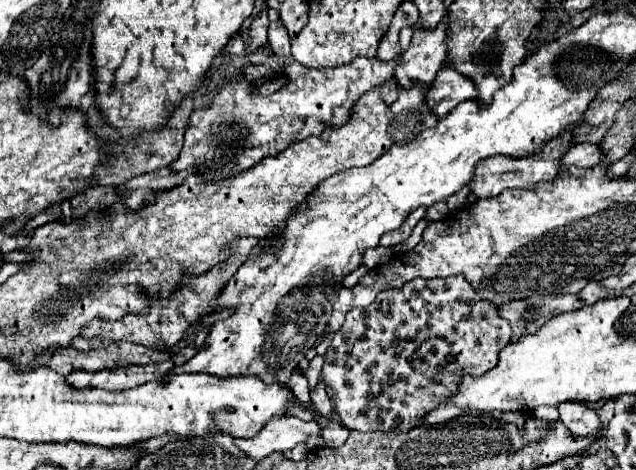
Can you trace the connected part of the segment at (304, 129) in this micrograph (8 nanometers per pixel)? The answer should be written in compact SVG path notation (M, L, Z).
M281 20L271 22L269 24L269 44L275 56L281 56L283 60L283 76L287 78L287 86L269 94L269 96L253 96L253 84L245 84L245 82L227 82L223 84L223 88L219 90L219 94L213 98L209 108L203 110L195 110L189 118L189 128L185 132L185 144L183 150L179 154L179 158L171 164L171 168L175 172L187 170L187 168L197 168L197 172L201 172L205 182L221 182L229 176L237 176L237 172L247 172L249 168L253 168L253 164L259 164L265 156L277 156L279 152L283 152L289 144L293 144L295 140L303 140L307 136L321 136L321 132L325 128L335 128L345 124L345 120L349 118L349 114L353 112L353 106L357 104L357 100L373 90L375 86L381 86L383 82L393 78L395 66L399 60L395 62L379 62L377 58L357 58L347 66L337 66L337 68L325 68L325 70L311 70L305 68L303 64L297 64L293 60L293 56L289 56L289 48L291 48L291 40L289 34L285 30L285 26L281 24Z

